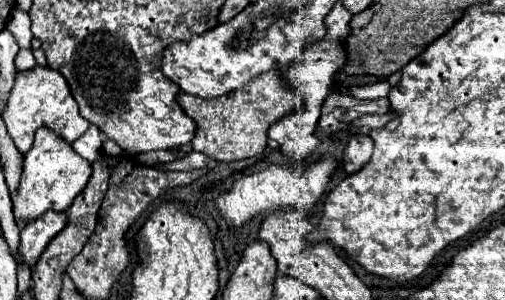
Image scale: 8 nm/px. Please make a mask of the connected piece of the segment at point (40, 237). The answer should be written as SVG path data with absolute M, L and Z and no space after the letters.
M49 209L47 213L39 215L37 219L29 221L21 229L21 259L29 267L37 263L39 255L43 253L45 245L67 225L67 213L65 211L53 211Z

